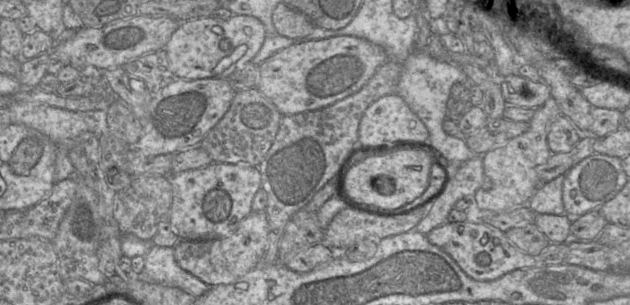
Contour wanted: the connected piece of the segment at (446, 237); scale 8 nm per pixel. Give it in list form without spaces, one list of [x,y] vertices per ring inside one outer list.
[[[463,221],[463,222],[454,222],[454,223],[450,223],[450,222],[445,222],[442,225],[434,228],[432,231],[430,231],[427,235],[426,235],[428,241],[441,248],[443,251],[445,251],[448,255],[450,255],[452,257],[452,259],[459,265],[459,267],[472,279],[477,280],[477,281],[492,281],[492,280],[496,280],[500,277],[502,277],[503,275],[512,272],[514,270],[517,269],[524,269],[524,268],[531,268],[531,267],[538,267],[538,266],[548,266],[548,265],[537,265],[536,259],[535,257],[526,254],[524,252],[522,252],[521,250],[519,250],[518,248],[516,248],[507,238],[506,233],[503,232],[502,230],[493,227],[493,226],[488,226],[487,224],[484,223],[472,223],[472,222],[468,222],[468,221]]]

